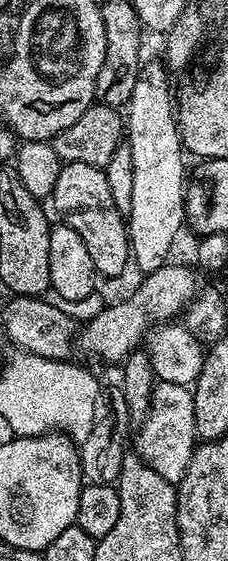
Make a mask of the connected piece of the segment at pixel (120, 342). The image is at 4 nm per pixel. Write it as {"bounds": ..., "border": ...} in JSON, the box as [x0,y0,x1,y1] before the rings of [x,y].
{"bounds":[75,263,198,362],"border":[[[166,263],[157,273],[147,274],[143,278],[144,282],[125,301],[98,310],[85,325],[79,326],[75,348],[80,348],[86,356],[97,357],[100,361],[123,362],[124,358],[141,348],[145,334],[153,326],[179,318],[198,295],[197,270],[191,267]]]}

